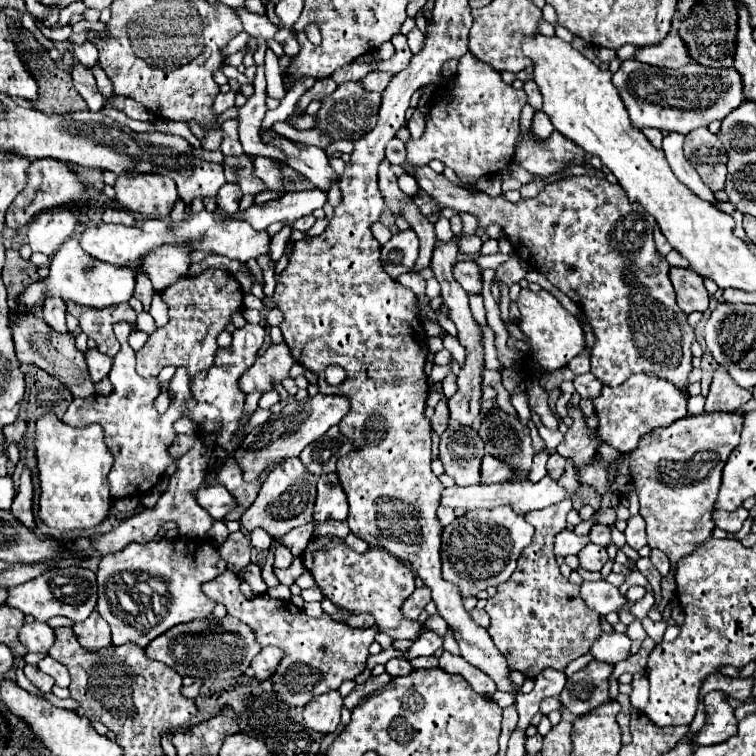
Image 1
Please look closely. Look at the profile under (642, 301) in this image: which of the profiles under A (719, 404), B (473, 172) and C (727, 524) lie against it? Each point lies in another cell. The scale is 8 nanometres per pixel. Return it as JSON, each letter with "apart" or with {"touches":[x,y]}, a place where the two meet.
{"A":"apart","B":{"touches":[419,166]},"C":"apart"}

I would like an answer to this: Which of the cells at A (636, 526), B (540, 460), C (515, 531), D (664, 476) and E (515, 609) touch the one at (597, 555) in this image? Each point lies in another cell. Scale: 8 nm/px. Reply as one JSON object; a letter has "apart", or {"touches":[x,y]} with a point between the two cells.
{"A":"apart","B":"apart","C":"apart","D":"apart","E":"apart"}

